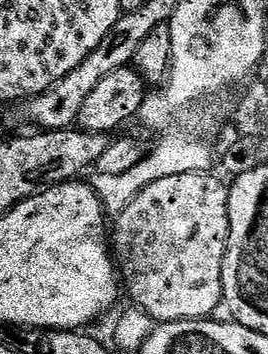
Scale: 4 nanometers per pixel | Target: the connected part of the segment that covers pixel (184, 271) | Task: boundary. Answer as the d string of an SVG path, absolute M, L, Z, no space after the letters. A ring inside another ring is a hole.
M187 172L185 175L168 176L156 180L153 184L147 184L145 188L126 206L120 215L115 218L111 226L111 253L116 265L123 290L129 293L129 298L136 309L148 314L154 323L162 322L195 322L208 319L217 310L217 305L222 305L221 297L221 273L223 272L223 260L225 249L229 243L229 186L221 183L213 172L195 173Z

